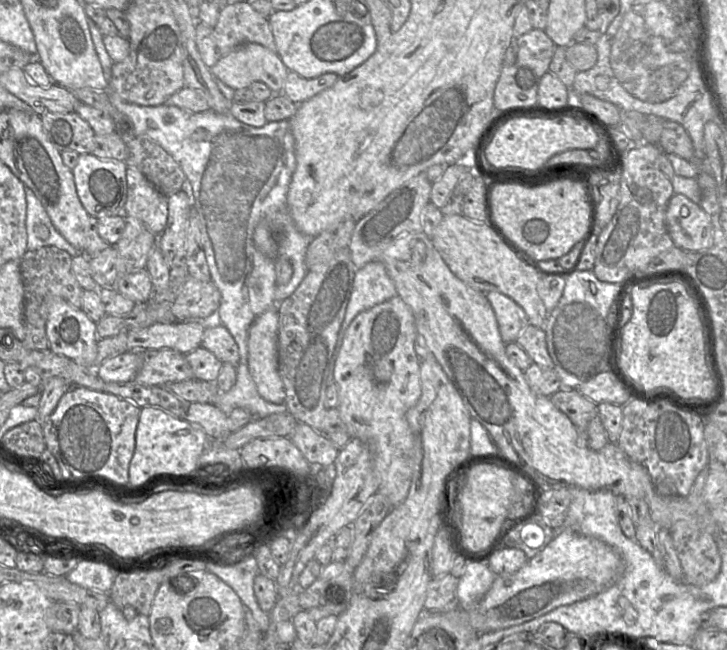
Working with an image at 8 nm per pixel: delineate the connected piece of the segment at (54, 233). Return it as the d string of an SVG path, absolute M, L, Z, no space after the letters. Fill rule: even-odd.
M25 188L27 250L44 246L55 246L68 252L72 257L82 254L70 244L52 225L50 218L34 193Z

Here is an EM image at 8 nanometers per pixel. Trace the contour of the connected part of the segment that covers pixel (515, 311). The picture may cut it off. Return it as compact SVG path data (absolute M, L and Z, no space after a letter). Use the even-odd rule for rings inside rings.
M497 292L485 293L495 313L501 338L505 344L515 342L528 325L524 310L510 297Z

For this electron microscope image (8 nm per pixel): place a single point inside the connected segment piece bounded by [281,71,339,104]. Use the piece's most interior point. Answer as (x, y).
(298, 89)

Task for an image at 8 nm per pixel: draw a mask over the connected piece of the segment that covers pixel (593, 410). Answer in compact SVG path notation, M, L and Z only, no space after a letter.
M560 389L550 399L577 429L578 446L588 447L587 426L591 419L598 416L597 404L584 397L577 389Z

